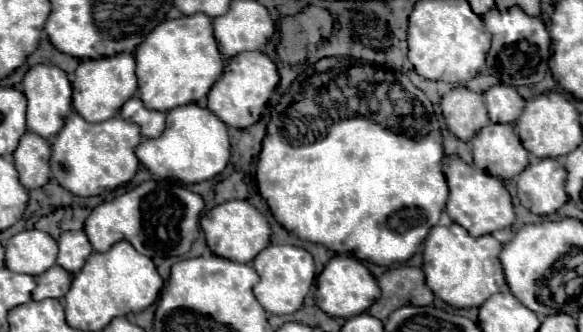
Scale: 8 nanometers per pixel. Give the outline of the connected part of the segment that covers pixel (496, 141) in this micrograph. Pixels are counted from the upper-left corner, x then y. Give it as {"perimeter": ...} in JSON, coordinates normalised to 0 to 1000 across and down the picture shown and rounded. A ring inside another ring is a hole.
{"perimeter":[[[834,377],[813,419],[810,419],[810,467],[813,497],[854,539],[882,539],[889,533],[906,497],[906,455],[895,443],[889,407],[882,401],[878,377]]]}

